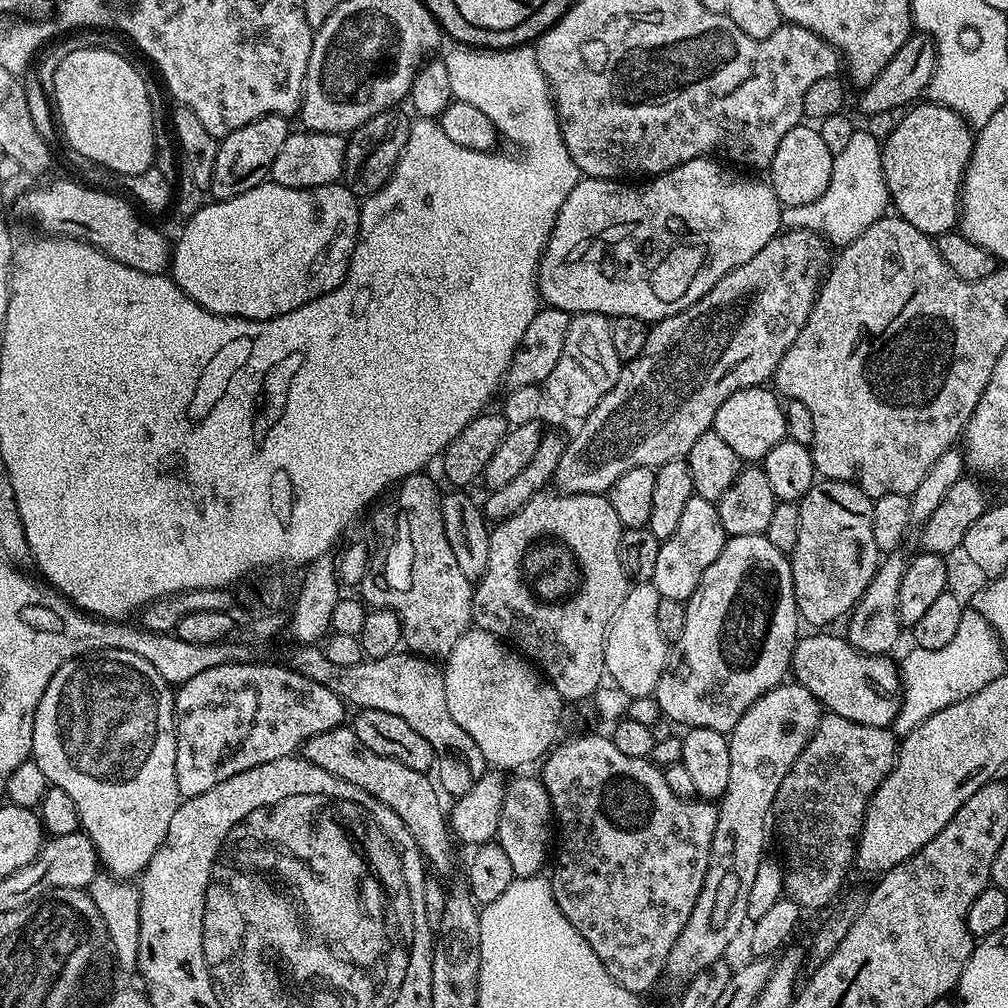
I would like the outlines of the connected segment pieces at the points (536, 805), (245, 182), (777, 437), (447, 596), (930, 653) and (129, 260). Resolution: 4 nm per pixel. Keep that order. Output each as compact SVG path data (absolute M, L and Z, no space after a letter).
M520 774L517 780L509 779L504 794L504 809L500 825L496 831L498 842L506 855L510 857L510 866L514 866L514 874L521 876L539 876L545 871L544 863L549 863L550 849L554 844L554 817L552 802L543 779Z
M263 116L254 122L246 122L242 130L234 130L234 134L223 137L216 146L211 195L214 194L216 200L229 200L265 183L272 175L274 158L278 158L286 143L290 131L288 124L289 121L282 116Z
M768 386L738 390L738 394L730 394L730 398L726 398L726 402L722 402L722 406L718 406L718 414L714 414L711 431L716 432L718 438L723 438L729 444L730 450L734 450L734 454L740 456L741 461L763 461L764 456L770 454L774 450L774 446L778 446L778 442L782 442L788 435L784 404L781 397Z
M416 472L395 485L394 491L383 501L384 508L376 512L380 549L377 552L375 549L368 573L358 585L365 605L388 608L400 619L403 647L417 656L429 658L448 657L454 650L454 642L458 642L472 624L474 584L462 574L454 559L454 550L450 550L450 542L446 542L441 495L442 488L424 472Z
M971 610L964 611L961 620L958 621L958 631L954 634L954 639L946 646L942 646L942 650L922 650L915 646L909 648L904 661L901 659L898 664L902 695L896 721L891 726L891 731L900 738L909 736L919 724L926 722L926 718L938 714L938 710L946 710L946 706L954 706L954 702L962 702L962 698L978 694L982 686L990 686L990 682L994 682L994 678L998 678L1006 670L1004 664L1006 646L1001 642L1000 635L993 630L986 617Z
M76 180L42 183L44 182L37 183L22 194L14 204L14 208L26 219L36 220L37 226L44 231L41 233L52 238L83 240L99 252L105 252L111 260L122 262L122 266L142 270L146 274L164 274L169 271L170 240L158 229L151 228L143 220L143 215L136 216L137 209L123 195L120 197L112 192L99 192L98 189L87 188Z

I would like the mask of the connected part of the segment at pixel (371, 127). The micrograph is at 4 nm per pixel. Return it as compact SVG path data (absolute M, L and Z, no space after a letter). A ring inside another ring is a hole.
M389 110L374 114L362 126L358 126L347 137L344 146L344 174L342 183L351 190L357 198L373 196L382 186L388 184L392 171L400 160L402 150L410 138L412 120L401 110Z

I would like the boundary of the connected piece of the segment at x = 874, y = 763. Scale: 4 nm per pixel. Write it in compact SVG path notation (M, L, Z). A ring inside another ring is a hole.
M824 714L821 715L818 730L812 735L802 754L798 754L794 766L790 766L790 774L782 778L782 786L778 786L771 815L774 817L774 832L780 835L780 848L784 851L784 890L787 899L800 905L801 909L824 910L837 899L836 891L843 886L844 875L848 868L850 872L854 864L856 842L864 825L866 806L896 765L897 751L897 737L889 729L862 726L841 716Z

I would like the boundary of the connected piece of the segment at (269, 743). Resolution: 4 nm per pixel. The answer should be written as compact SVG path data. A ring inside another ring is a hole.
M223 664L213 666L190 682L175 689L176 702L176 761L174 774L181 797L206 794L210 786L250 770L250 766L262 766L262 762L274 762L274 758L286 758L299 753L314 734L334 730L345 723L346 705L326 686L298 674L284 664Z

